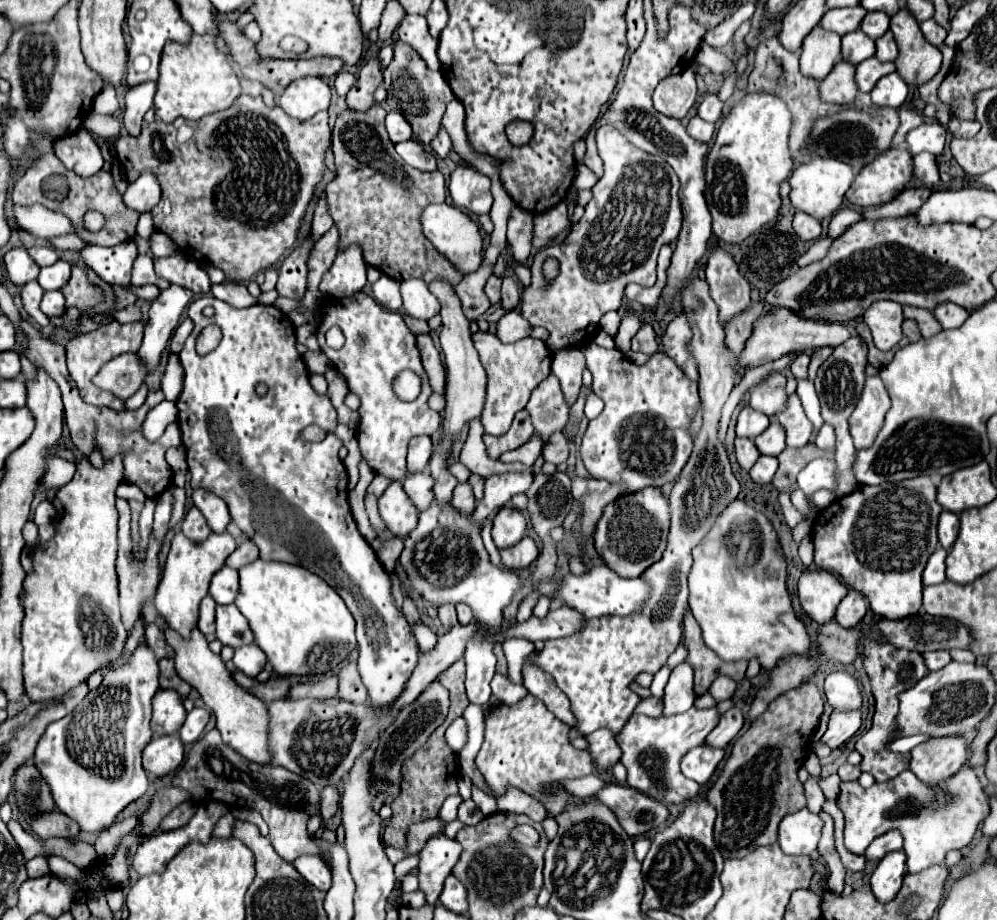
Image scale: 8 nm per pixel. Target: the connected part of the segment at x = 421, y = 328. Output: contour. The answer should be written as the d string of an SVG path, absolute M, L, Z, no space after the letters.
M403 314L404 321L408 328L414 333L415 336L421 333L430 332L430 328L426 321L419 320L408 316L407 314Z

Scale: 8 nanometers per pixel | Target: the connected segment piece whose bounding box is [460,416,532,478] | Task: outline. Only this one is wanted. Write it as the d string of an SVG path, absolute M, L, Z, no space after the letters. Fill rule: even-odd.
M480 416L470 420L470 432L468 438L462 446L460 452L460 462L474 474L480 474L482 478L488 478L492 474L502 474L502 472L532 472L532 468L520 468L520 464L504 464L500 460L490 460L486 456L486 448L482 442L482 420Z

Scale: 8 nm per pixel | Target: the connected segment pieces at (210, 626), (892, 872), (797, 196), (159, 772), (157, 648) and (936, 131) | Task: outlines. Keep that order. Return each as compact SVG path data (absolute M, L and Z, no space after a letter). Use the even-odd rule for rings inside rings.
M204 596L200 604L200 618L198 618L198 630L204 636L214 634L214 608L216 608L216 602L212 600L212 596Z
M902 850L888 852L878 862L878 866L870 878L874 896L880 902L890 902L898 894L904 876L906 876L906 854Z
M812 158L810 162L804 162L800 164L798 168L794 168L792 176L790 176L790 186L792 186L792 192L790 192L790 200L792 200L792 206L796 210L802 210L818 220L822 218L828 218L832 216L840 206L842 206L842 200L844 200L844 192L850 188L854 180L854 172L848 164L836 160L836 158Z
M178 734L158 736L150 740L142 752L144 770L154 776L166 776L174 772L184 760L184 744Z
M150 624L146 628L146 642L148 646L152 648L156 660L162 660L162 658L172 658L174 656L174 651L168 648L166 640L164 640L164 634L162 634L162 628L156 626L156 624Z
M926 122L906 134L906 144L912 156L920 152L940 154L946 142L946 128L938 122Z

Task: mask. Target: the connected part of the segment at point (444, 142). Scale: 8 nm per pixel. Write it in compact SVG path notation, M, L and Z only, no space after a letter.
M440 130L440 134L432 140L432 150L436 156L440 158L448 158L448 152L452 150L452 142L450 142L450 136L446 134L446 130Z

